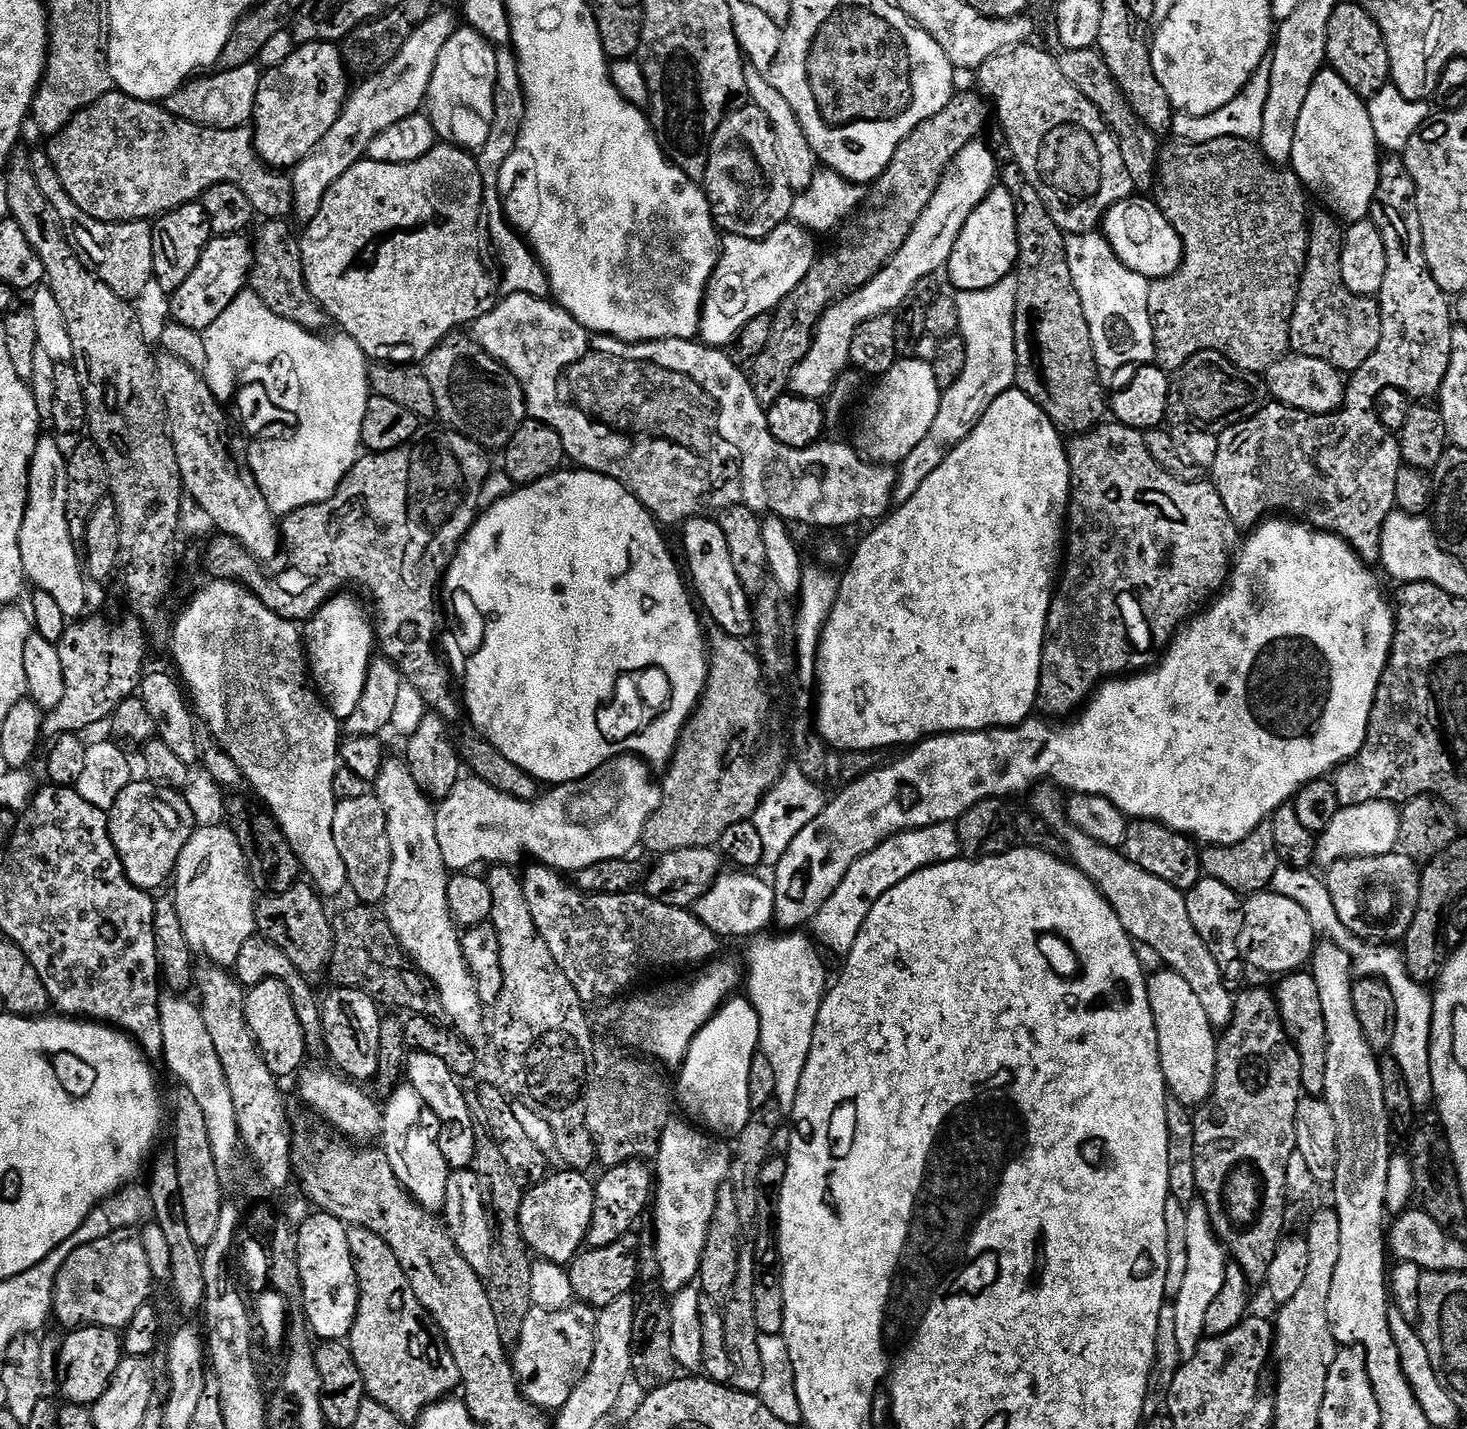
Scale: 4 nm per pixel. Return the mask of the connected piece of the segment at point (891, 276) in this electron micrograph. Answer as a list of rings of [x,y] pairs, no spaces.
[[[982,140],[972,141],[959,151],[948,165],[933,198],[919,216],[914,230],[910,232],[901,250],[892,256],[874,279],[832,304],[824,312],[819,320],[819,326],[816,327],[811,350],[791,376],[789,391],[793,395],[819,401],[828,398],[841,375],[851,365],[850,346],[853,344],[858,326],[870,318],[891,315],[899,311],[919,281],[933,277],[936,274],[934,272],[939,269],[941,271],[947,265],[967,218],[970,218],[973,210],[985,200],[986,194],[995,188],[999,174],[999,163],[996,164],[993,152],[982,143]]]

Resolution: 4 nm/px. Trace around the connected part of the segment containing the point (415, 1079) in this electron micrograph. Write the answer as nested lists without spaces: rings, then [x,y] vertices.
[[[412,1052],[406,1060],[406,1080],[412,1089],[434,1110],[434,1114],[440,1120],[440,1149],[446,1158],[449,1169],[468,1170],[471,1169],[472,1159],[476,1153],[476,1133],[478,1124],[472,1121],[474,1108],[464,1097],[464,1092],[460,1089],[461,1081],[446,1066],[446,1062],[441,1062],[439,1058],[434,1058],[432,1054],[422,1054]]]

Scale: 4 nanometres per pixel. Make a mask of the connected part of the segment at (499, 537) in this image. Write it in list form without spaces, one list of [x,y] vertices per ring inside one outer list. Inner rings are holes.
[[[561,470],[533,484],[517,487],[508,496],[483,509],[442,577],[442,598],[443,601],[445,598],[454,616],[456,644],[468,660],[464,668],[464,692],[462,688],[465,713],[469,722],[471,720],[482,731],[478,732],[497,746],[500,754],[509,758],[510,762],[530,768],[542,778],[566,780],[580,776],[620,750],[636,750],[636,753],[652,756],[662,768],[671,760],[681,730],[695,712],[708,680],[704,629],[690,600],[691,593],[686,592],[685,577],[682,572],[680,577],[676,560],[660,533],[663,532],[661,525],[656,523],[642,502],[614,478],[587,470],[572,471],[576,472]],[[632,732],[640,732],[642,738],[629,738]]]

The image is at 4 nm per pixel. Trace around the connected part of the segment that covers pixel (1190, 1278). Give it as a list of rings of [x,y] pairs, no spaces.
[[[1202,1202],[1196,1204],[1189,1203],[1187,1205],[1188,1213],[1186,1214],[1186,1279],[1182,1281],[1182,1290],[1178,1290],[1178,1294],[1174,1298],[1173,1308],[1175,1311],[1175,1339],[1178,1341],[1178,1354],[1181,1361],[1189,1360],[1194,1354],[1194,1350],[1198,1350],[1200,1341],[1205,1339],[1204,1327],[1206,1326],[1206,1310],[1210,1310],[1210,1305],[1214,1303],[1214,1298],[1218,1298],[1218,1290],[1222,1290],[1222,1282],[1226,1278],[1226,1266],[1230,1263],[1229,1253],[1223,1244],[1220,1243],[1220,1237],[1212,1230],[1212,1223],[1208,1217],[1208,1207]]]

